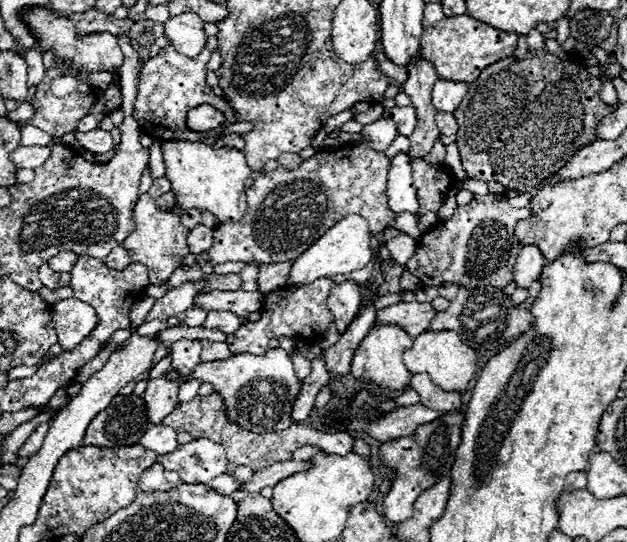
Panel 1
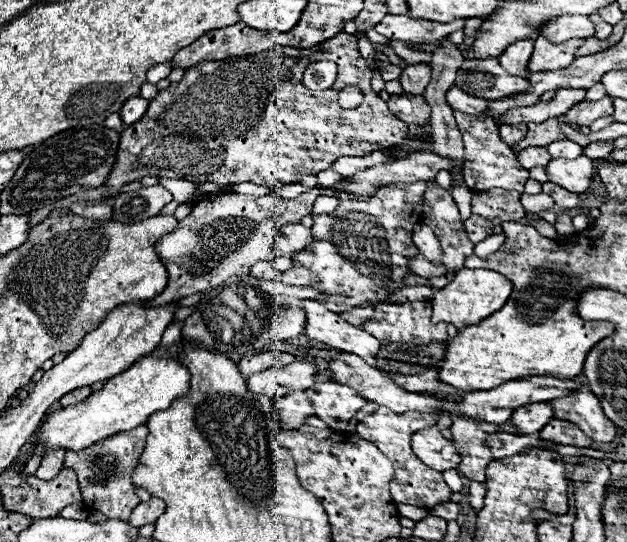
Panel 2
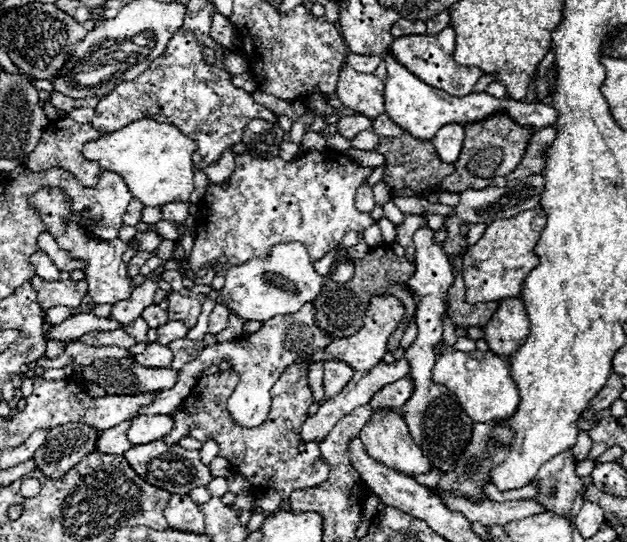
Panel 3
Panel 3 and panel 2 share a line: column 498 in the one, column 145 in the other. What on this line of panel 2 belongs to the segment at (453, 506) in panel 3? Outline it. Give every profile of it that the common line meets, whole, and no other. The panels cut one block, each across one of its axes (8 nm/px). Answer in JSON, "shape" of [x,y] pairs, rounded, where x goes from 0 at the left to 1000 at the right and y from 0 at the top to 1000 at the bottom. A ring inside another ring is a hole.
{"shape":[[[242,919],[242,923],[236,923],[236,926],[223,926],[223,930],[214,937],[214,945],[211,945],[211,952],[207,952],[204,963],[207,963],[211,970],[246,967],[262,945],[265,945],[265,930],[262,930],[258,923]]]}

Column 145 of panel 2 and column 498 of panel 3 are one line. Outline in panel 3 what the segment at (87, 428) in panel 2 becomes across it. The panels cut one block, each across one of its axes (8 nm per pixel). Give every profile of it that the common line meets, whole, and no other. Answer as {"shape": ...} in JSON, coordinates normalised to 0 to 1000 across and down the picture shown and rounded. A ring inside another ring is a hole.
{"shape":[[[711,642],[689,683],[689,701],[715,712],[737,756],[753,771],[753,779],[804,779],[826,756],[826,716],[813,697],[813,683],[807,668],[788,649],[734,649],[724,642]]]}

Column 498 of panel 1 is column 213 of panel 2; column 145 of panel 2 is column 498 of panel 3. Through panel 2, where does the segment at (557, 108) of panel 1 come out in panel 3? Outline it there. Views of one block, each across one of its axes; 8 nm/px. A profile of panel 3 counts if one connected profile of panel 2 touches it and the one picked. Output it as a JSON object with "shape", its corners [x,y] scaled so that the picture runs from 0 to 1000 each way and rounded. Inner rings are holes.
{"shape":[[[791,210],[769,225],[740,232],[740,240],[743,240],[743,255],[740,255],[737,280],[724,303],[727,314],[721,325],[715,325],[715,328],[708,328],[708,336],[702,336],[705,354],[734,358],[740,351],[769,351],[769,347],[778,347],[778,332],[813,321],[833,295],[839,266],[848,247],[845,232],[829,232],[829,229],[817,225],[807,210]]]}

